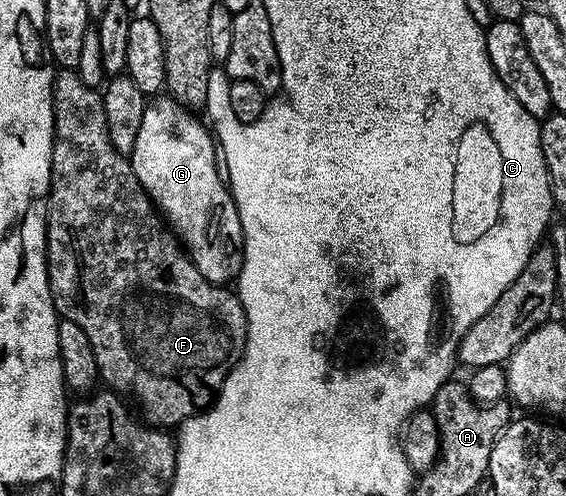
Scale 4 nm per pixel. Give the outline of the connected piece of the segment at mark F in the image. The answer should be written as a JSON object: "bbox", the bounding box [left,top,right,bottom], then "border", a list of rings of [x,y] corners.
{"bbox":[48,69,248,429],"border":[[[74,69],[57,70],[52,83],[52,108],[54,109],[54,129],[56,136],[52,142],[52,188],[48,191],[48,284],[57,312],[63,318],[74,321],[86,329],[90,345],[94,345],[94,361],[100,370],[100,379],[117,393],[129,391],[140,402],[144,410],[143,418],[149,424],[161,429],[176,429],[191,415],[199,415],[215,400],[228,374],[235,369],[244,356],[244,346],[248,340],[248,322],[244,306],[235,290],[219,283],[211,283],[188,258],[181,242],[166,226],[159,210],[154,206],[144,187],[134,177],[131,162],[114,145],[110,145],[110,133],[106,129],[106,109],[103,94],[97,88],[86,85]]]}

